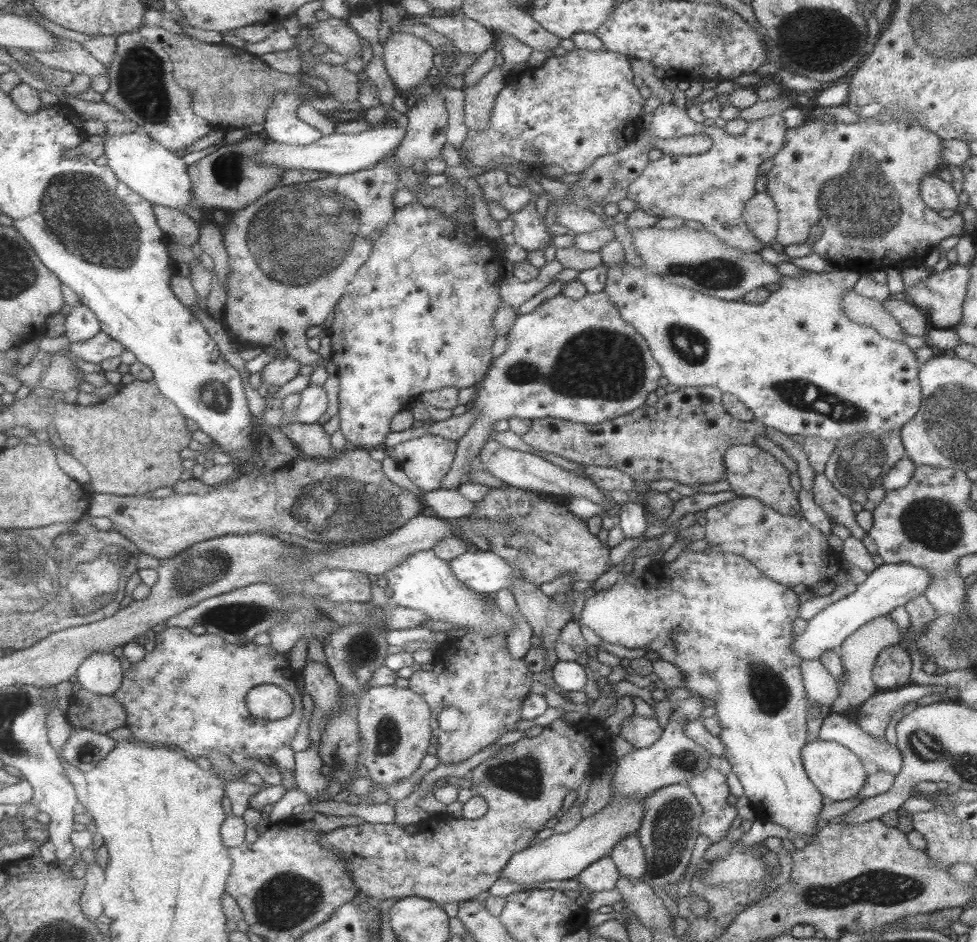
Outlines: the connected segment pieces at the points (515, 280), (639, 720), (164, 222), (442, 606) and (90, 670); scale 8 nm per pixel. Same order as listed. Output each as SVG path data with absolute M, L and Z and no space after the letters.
M555 259L542 269L542 274L531 280L530 282L521 281L518 277L506 277L503 280L503 300L507 304L516 306L524 306L528 300L532 300L536 294L540 294L542 290L546 290L550 284L554 284L554 276L567 268L560 259Z
M634 712L627 721L624 721L619 734L635 749L648 748L662 733L663 729L658 725L656 718L640 716Z
M153 203L158 214L160 226L170 235L171 239L185 246L194 246L200 242L202 224L196 222L184 210L163 204Z
M422 550L410 556L408 562L396 566L385 574L389 586L393 589L393 603L399 606L417 608L427 612L430 620L446 620L466 626L463 632L475 630L487 635L497 635L502 631L508 634L514 630L516 622L511 615L506 615L494 601L495 593L489 593L488 601L482 599L484 592L472 590L452 571L450 561L438 556L436 550Z
M112 651L95 652L79 668L77 678L84 689L102 696L114 696L122 686L125 672L126 670L122 670L120 658Z

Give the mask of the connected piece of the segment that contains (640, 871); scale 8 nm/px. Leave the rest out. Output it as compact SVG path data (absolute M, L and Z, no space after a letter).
M639 831L628 835L624 842L614 848L609 857L616 863L619 874L631 879L642 878L649 867Z

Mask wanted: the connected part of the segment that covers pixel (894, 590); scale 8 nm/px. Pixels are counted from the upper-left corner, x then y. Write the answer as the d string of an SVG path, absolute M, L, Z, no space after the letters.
M882 564L876 570L867 573L866 580L856 587L854 593L841 598L823 608L814 618L807 621L804 634L795 635L792 650L801 660L814 660L826 649L835 649L855 630L876 617L891 613L897 606L905 604L923 595L930 584L930 573L924 568L910 564Z

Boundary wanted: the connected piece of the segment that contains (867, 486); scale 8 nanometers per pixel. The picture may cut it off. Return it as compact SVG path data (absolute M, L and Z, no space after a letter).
M899 431L880 436L856 434L837 440L834 453L828 460L823 474L834 489L850 497L852 493L868 493L873 487L882 487L882 479L902 458L907 457Z

